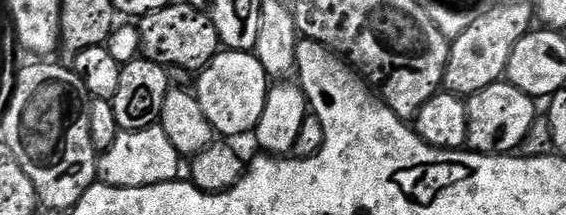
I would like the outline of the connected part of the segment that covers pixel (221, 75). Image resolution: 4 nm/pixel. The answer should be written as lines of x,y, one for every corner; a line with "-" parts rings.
235,49
220,51
200,70
196,80
196,96
200,108
219,138
234,139
230,137
253,134
256,123
260,123
260,115
264,111
264,103
272,84
264,67
260,67
260,59
253,52
241,53

